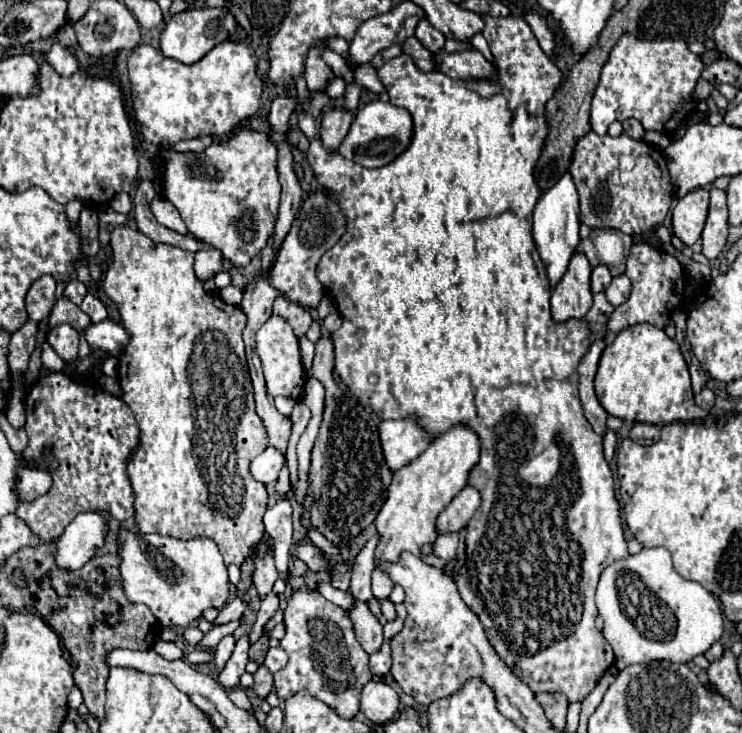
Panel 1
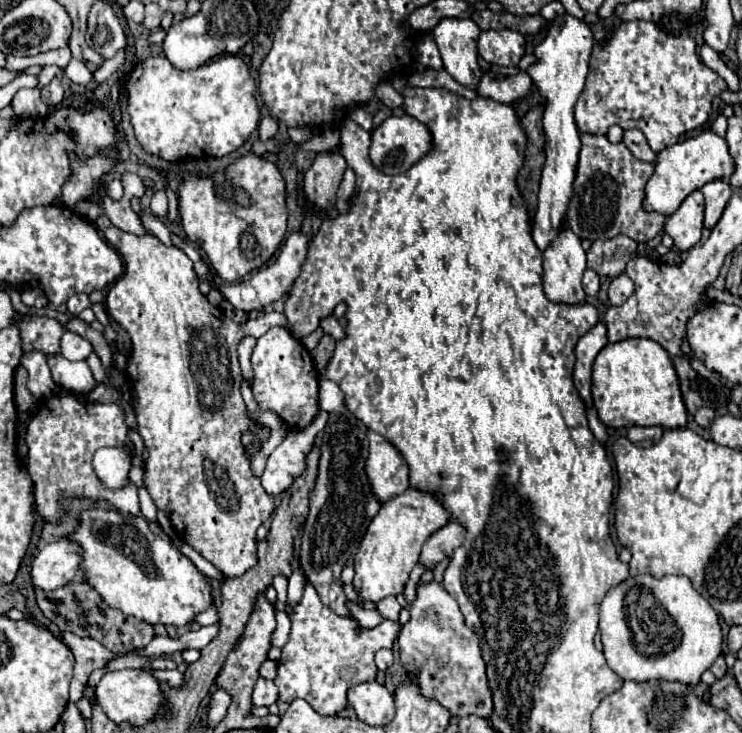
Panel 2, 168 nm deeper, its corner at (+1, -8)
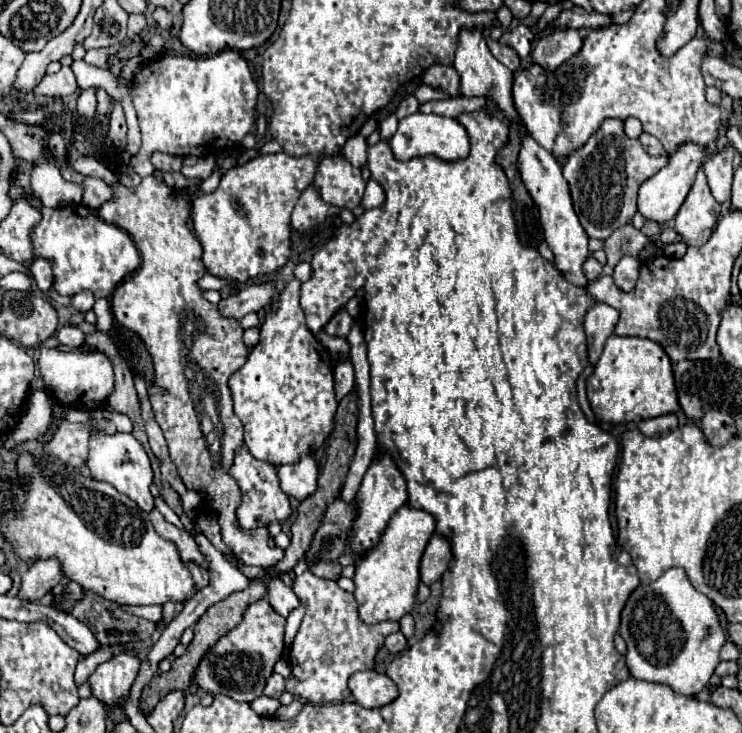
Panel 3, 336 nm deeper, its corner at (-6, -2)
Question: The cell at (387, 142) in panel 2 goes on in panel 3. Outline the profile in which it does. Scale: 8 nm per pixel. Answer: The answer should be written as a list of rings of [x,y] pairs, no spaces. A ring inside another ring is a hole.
[[[414,113],[398,123],[398,131],[392,135],[388,141],[392,147],[392,153],[400,161],[408,161],[412,157],[426,157],[426,155],[436,155],[442,161],[458,161],[466,159],[470,151],[470,139],[466,129],[458,123],[458,119],[452,117],[442,117],[442,115],[426,115],[426,113]]]

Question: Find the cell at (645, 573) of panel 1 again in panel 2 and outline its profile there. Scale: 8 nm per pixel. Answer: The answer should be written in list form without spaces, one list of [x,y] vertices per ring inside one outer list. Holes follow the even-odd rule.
[[[643,573],[621,581],[611,587],[599,607],[599,633],[603,641],[603,653],[609,667],[623,679],[631,681],[681,681],[685,685],[695,685],[703,671],[707,671],[713,661],[721,655],[723,633],[715,609],[695,591],[693,583],[687,577],[665,575],[661,579]]]

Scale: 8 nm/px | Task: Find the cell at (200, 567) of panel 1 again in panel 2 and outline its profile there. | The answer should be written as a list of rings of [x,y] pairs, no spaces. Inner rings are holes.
[[[91,509],[81,515],[81,525],[71,535],[85,551],[85,559],[81,563],[81,571],[85,571],[89,585],[101,595],[101,599],[109,607],[121,609],[125,615],[133,615],[149,625],[173,625],[185,627],[199,613],[207,611],[213,605],[213,589],[209,579],[193,565],[189,557],[185,557],[169,539],[157,537],[151,533],[149,523],[143,515],[121,515],[115,509]]]

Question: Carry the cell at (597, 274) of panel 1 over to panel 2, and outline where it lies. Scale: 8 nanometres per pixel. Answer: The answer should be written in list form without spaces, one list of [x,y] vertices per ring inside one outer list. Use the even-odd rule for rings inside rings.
[[[587,269],[583,275],[583,289],[589,297],[595,297],[599,293],[599,275],[593,273],[591,269]]]

